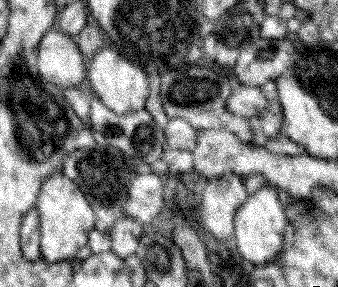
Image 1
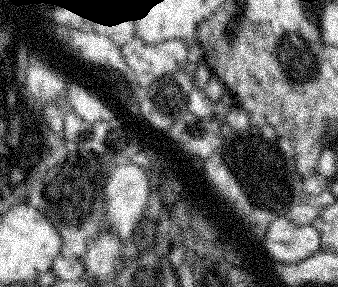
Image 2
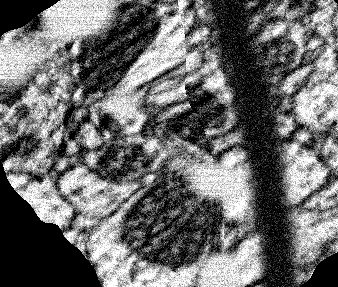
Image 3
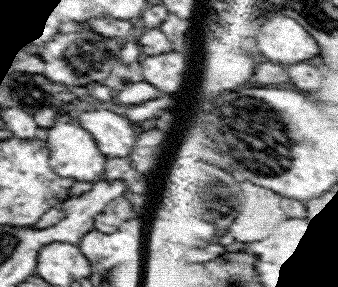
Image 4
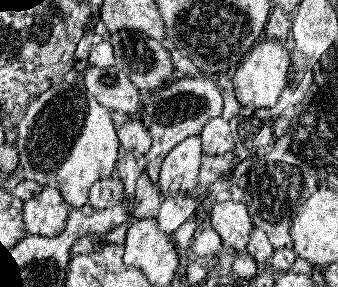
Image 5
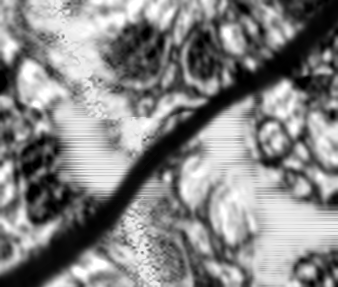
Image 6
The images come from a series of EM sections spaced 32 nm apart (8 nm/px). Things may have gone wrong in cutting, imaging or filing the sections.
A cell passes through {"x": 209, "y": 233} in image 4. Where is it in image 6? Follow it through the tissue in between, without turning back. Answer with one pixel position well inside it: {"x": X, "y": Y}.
{"x": 234, "y": 41}

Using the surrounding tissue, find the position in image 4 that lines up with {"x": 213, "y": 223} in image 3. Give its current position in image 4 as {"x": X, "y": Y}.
{"x": 217, "y": 95}

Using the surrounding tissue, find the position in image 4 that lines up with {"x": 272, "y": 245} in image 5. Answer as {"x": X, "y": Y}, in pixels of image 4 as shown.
{"x": 164, "y": 33}

